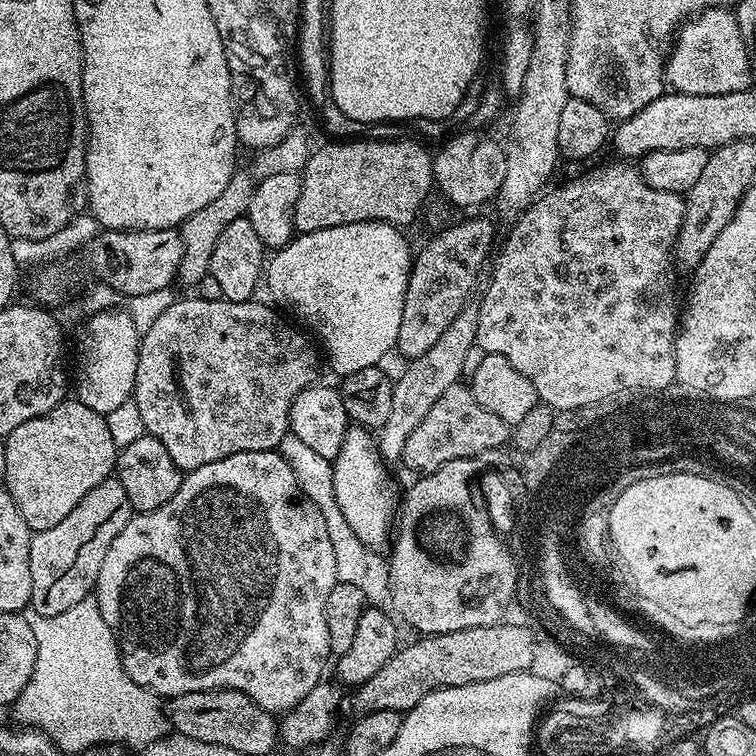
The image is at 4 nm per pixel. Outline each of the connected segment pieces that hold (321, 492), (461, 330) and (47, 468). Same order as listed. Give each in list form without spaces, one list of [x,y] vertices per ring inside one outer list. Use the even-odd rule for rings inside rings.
[[[291,434],[282,438],[279,449],[280,457],[287,460],[290,470],[294,470],[294,478],[298,478],[298,486],[304,492],[304,497],[318,510],[322,510],[322,518],[326,518],[326,530],[330,533],[330,543],[334,545],[334,566],[336,567],[336,579],[342,584],[363,585],[368,571],[372,568],[370,549],[354,534],[350,528],[350,522],[346,522],[345,515],[338,508],[338,498],[334,498],[334,474],[332,473],[332,461],[322,458],[322,454],[315,452],[311,446],[306,446],[302,438]]]
[[[469,302],[464,305],[464,309],[450,322],[449,328],[418,358],[407,361],[403,366],[404,373],[395,377],[392,385],[394,398],[390,401],[390,418],[378,430],[378,447],[380,449],[380,458],[385,462],[391,460],[399,461],[404,455],[406,438],[414,434],[414,429],[422,423],[422,418],[430,414],[434,402],[450,390],[450,386],[461,383],[463,372],[462,362],[465,361],[465,355],[469,353],[470,346],[476,344],[476,335],[478,334],[478,314],[479,307],[475,303]]]
[[[65,398],[46,414],[22,422],[22,426],[16,427],[6,437],[2,447],[6,450],[6,478],[3,483],[33,534],[58,526],[58,522],[62,522],[62,518],[66,518],[66,514],[70,514],[70,510],[74,510],[74,506],[78,506],[94,486],[111,477],[118,455],[106,416],[83,405],[77,398]]]

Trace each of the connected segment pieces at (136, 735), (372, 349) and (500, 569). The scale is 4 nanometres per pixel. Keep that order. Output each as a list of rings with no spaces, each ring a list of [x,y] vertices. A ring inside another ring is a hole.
[[[95,595],[87,596],[78,602],[78,606],[70,606],[70,610],[62,610],[62,614],[43,616],[29,611],[27,618],[30,630],[34,630],[34,642],[38,642],[38,658],[34,662],[30,682],[26,682],[14,705],[21,725],[45,732],[64,754],[75,754],[78,750],[99,744],[122,744],[125,749],[139,750],[169,735],[170,725],[161,697],[149,688],[138,686],[138,682],[126,674],[120,647],[110,626],[106,626],[102,618],[102,610],[98,610]]]
[[[377,220],[302,232],[293,235],[283,248],[275,249],[267,261],[266,288],[268,284],[269,294],[281,309],[289,308],[301,320],[301,325],[309,324],[316,331],[315,339],[322,345],[327,367],[329,364],[337,372],[337,377],[377,367],[380,359],[395,349],[398,326],[402,326],[402,302],[406,298],[414,259],[413,249],[408,249],[408,240],[400,232],[403,231],[397,225]]]
[[[472,456],[446,462],[438,470],[413,479],[416,481],[409,486],[404,501],[401,504],[399,501],[394,539],[390,544],[392,557],[388,560],[388,596],[396,607],[395,615],[401,621],[404,619],[416,634],[450,634],[474,626],[498,624],[505,619],[504,603],[513,585],[512,564],[508,564],[508,556],[500,548],[486,548],[488,534],[496,532],[486,528],[487,512],[474,512],[470,504],[470,476]]]

